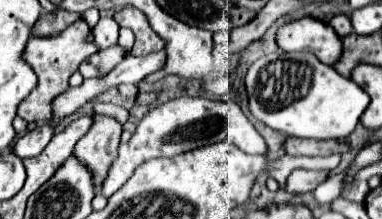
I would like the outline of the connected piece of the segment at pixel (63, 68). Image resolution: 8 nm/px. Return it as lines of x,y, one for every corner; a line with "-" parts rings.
79,18
77,22
73,22
65,32
61,32
55,38
33,38
25,52
23,58
27,58
27,62
31,64
31,68
35,70
39,84
37,88
19,104
17,116
21,116
27,122
47,122
51,118
51,102
55,96
59,96
65,88
67,88
67,80
69,76
79,68
79,64
89,58
91,54
95,54
97,46
95,42
87,42
87,36
91,34
91,28
87,26
87,22
83,18

